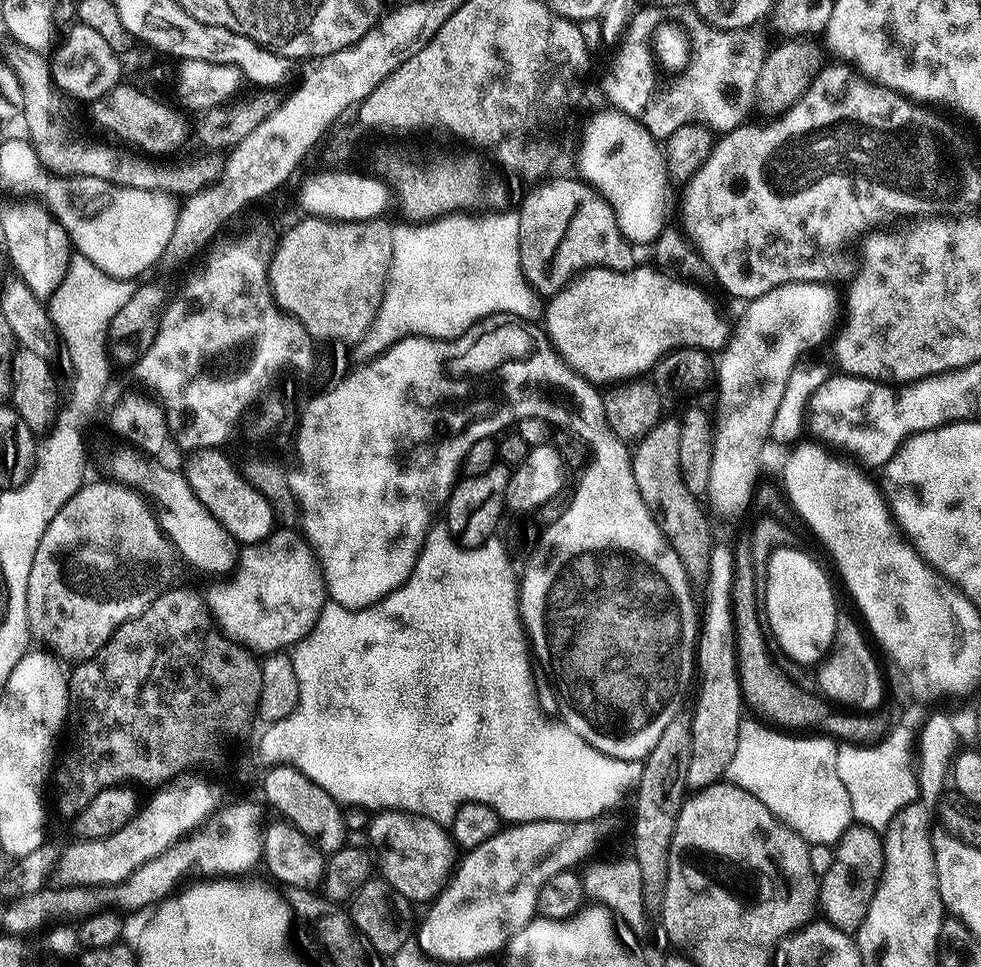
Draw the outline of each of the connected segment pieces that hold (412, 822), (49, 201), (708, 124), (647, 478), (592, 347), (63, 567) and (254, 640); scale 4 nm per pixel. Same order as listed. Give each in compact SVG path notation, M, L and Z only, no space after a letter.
M380 810L373 816L376 817L373 818L372 825L368 828L368 836L372 839L373 845L371 844L371 847L373 849L380 848L380 856L378 852L379 875L408 900L413 902L419 902L419 900L431 902L435 900L447 887L448 881L452 879L454 869L458 864L458 845L452 839L449 829L443 824L413 812Z
M52 176L43 186L43 201L48 210L71 238L73 249L94 262L100 270L119 280L137 279L136 276L154 268L166 250L170 237L177 226L180 202L175 196L164 191L134 190L106 182L102 178L89 176L57 177Z
M655 6L649 7L650 10L643 13L641 11L632 17L627 23L627 28L623 33L622 39L619 41L616 57L612 60L612 65L608 68L608 73L604 76L604 96L609 100L609 105L615 109L624 111L628 116L634 117L643 128L652 135L658 142L667 140L670 134L674 134L674 130L678 130L678 126L686 126L687 124L700 124L704 128L711 128L713 133L723 134L732 132L741 124L749 119L748 111L753 111L756 102L756 87L758 86L758 74L762 70L762 62L766 55L766 47L755 36L752 30L745 29L720 29L713 25L706 23L696 13L695 7L677 6L675 8L657 8Z
M662 418L652 427L638 441L632 452L634 482L638 482L638 494L642 494L650 514L656 517L662 534L670 542L674 554L678 554L689 581L693 585L704 586L708 581L708 567L714 540L712 540L712 528L708 525L709 513L706 511L705 505L688 489L682 478L680 459L678 458L680 439L682 437L679 419Z
M637 266L629 272L615 272L609 268L586 268L575 278L568 281L568 285L556 293L547 301L546 311L542 316L542 324L548 334L548 339L552 342L552 347L556 349L557 354L572 367L582 378L586 378L590 383L597 386L615 386L621 382L627 382L651 373L656 364L666 353L672 352L675 348L703 348L705 350L723 349L727 344L730 335L730 324L720 317L720 312L716 309L716 304L710 297L704 296L703 287L690 284L687 280L673 278L669 273L663 270L657 270L655 267L643 268Z
M89 479L54 514L38 551L34 553L34 567L30 569L30 590L26 590L26 618L30 622L33 641L41 640L47 651L61 661L79 662L90 659L112 632L130 618L137 617L160 596L158 576L154 572L140 572L138 558L134 558L134 524L140 520L140 510L147 499L135 489L119 482Z
M277 527L267 540L245 544L227 578L220 578L206 591L206 603L212 619L225 636L256 654L271 654L291 649L318 622L326 603L324 573L316 562L316 555L299 531Z

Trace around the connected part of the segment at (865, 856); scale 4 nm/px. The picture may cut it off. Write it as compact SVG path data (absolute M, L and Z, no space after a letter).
M853 823L834 845L834 862L818 880L818 908L823 919L838 930L855 934L870 910L880 875L884 872L884 842L879 831Z

